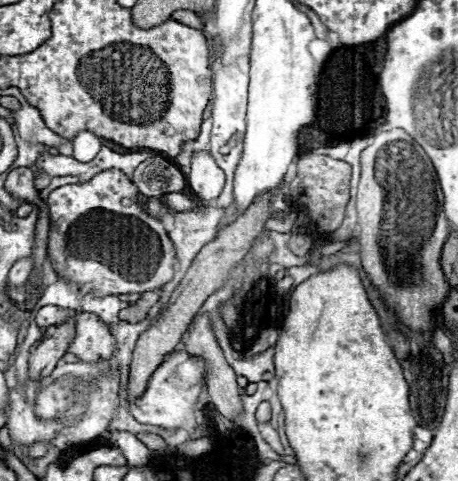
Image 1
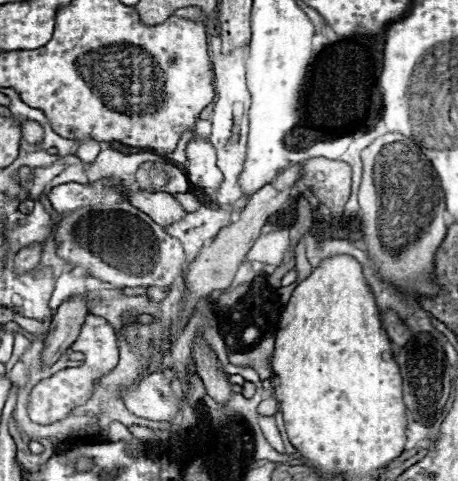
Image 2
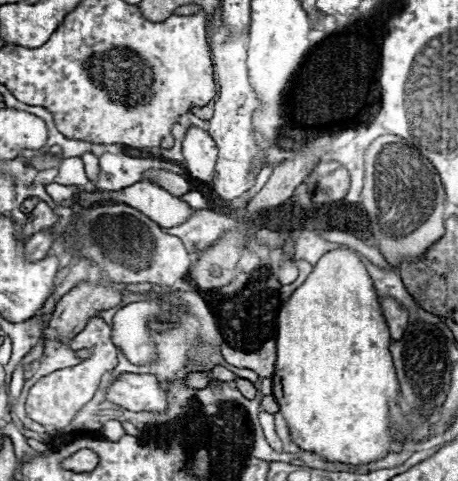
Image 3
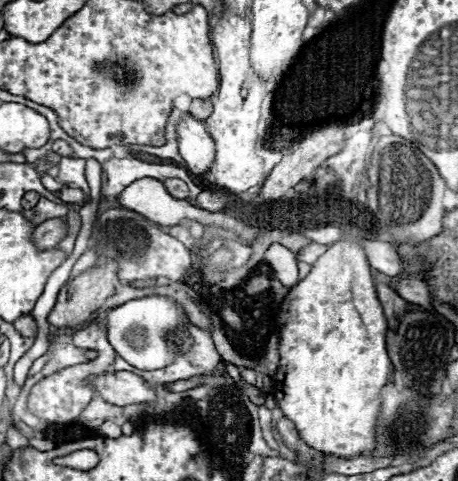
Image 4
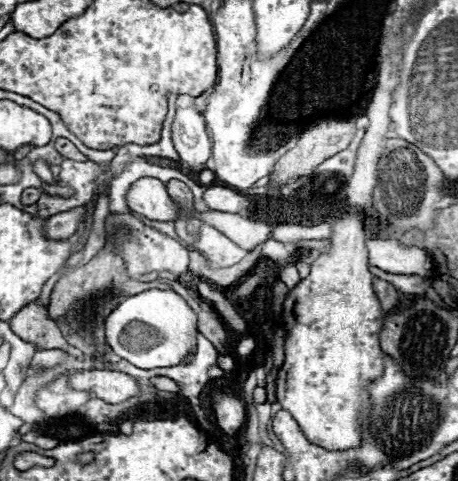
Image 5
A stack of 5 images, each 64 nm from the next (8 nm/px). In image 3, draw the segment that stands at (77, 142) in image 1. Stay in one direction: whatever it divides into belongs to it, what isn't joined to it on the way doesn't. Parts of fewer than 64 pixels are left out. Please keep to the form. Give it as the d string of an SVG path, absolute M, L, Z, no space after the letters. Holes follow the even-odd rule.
M84 152L82 160L86 164L86 174L90 178L90 182L96 186L96 178L98 178L98 158L92 152Z

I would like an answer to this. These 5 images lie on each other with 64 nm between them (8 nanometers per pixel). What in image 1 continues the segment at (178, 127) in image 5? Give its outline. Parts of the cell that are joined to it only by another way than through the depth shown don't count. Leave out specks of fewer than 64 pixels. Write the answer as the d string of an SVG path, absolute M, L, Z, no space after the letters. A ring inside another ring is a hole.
M208 152L192 154L192 168L188 174L188 186L194 190L204 208L210 206L210 200L216 200L224 188L224 172L216 166L214 158Z

